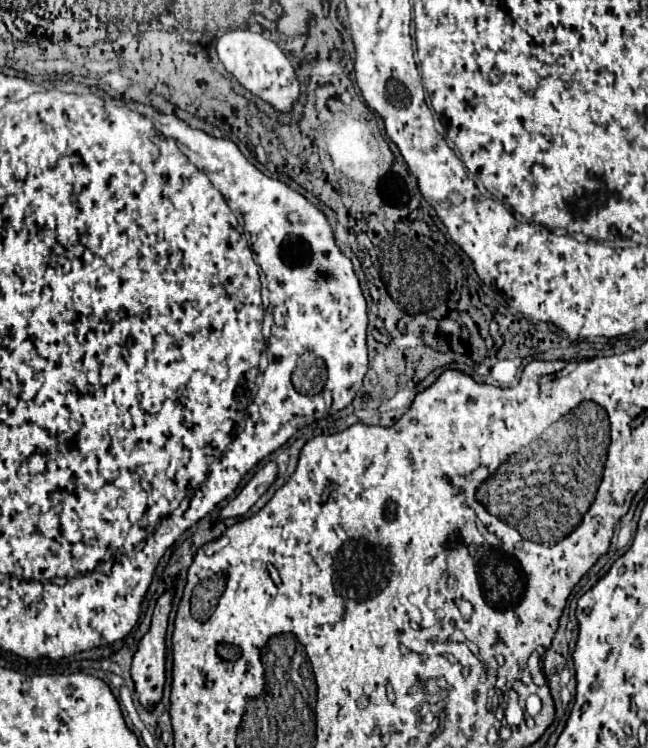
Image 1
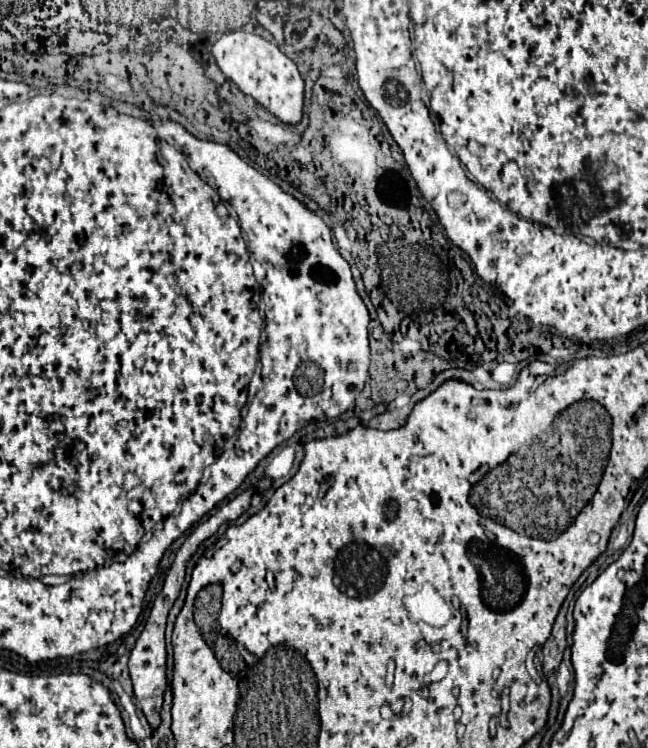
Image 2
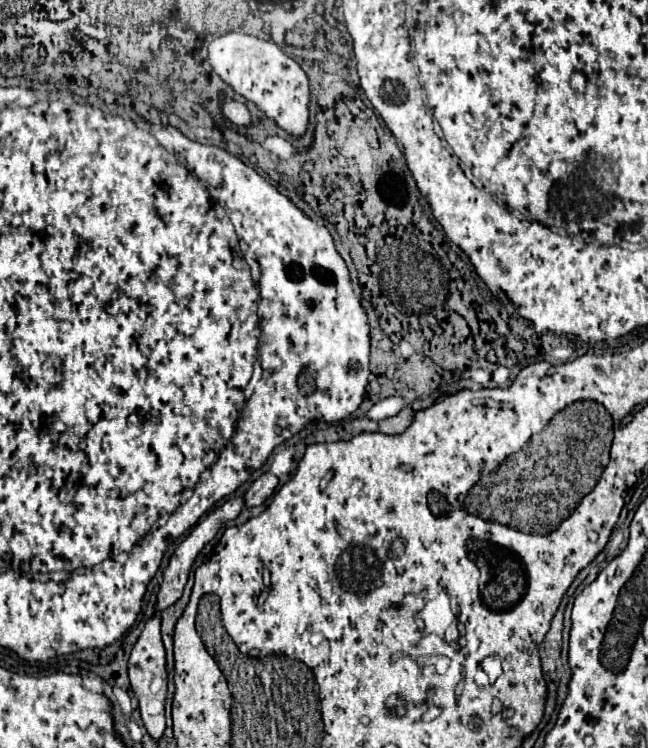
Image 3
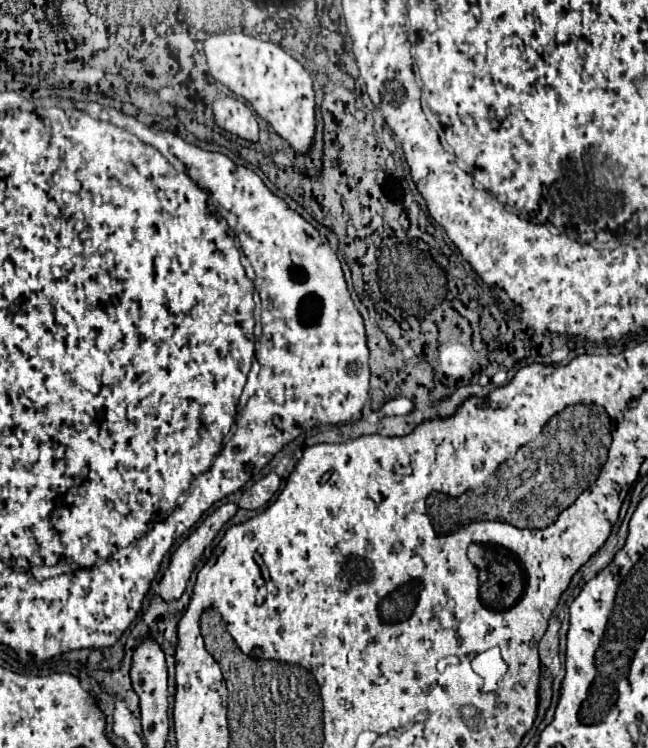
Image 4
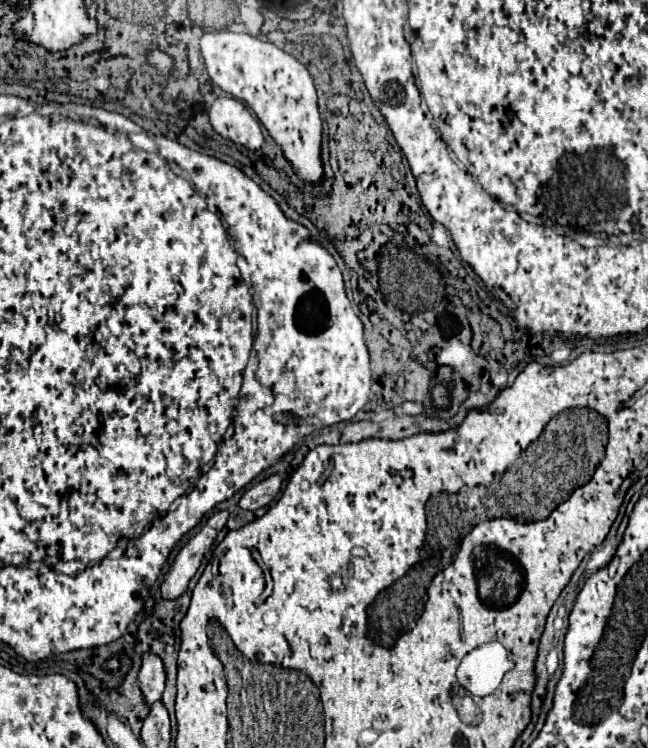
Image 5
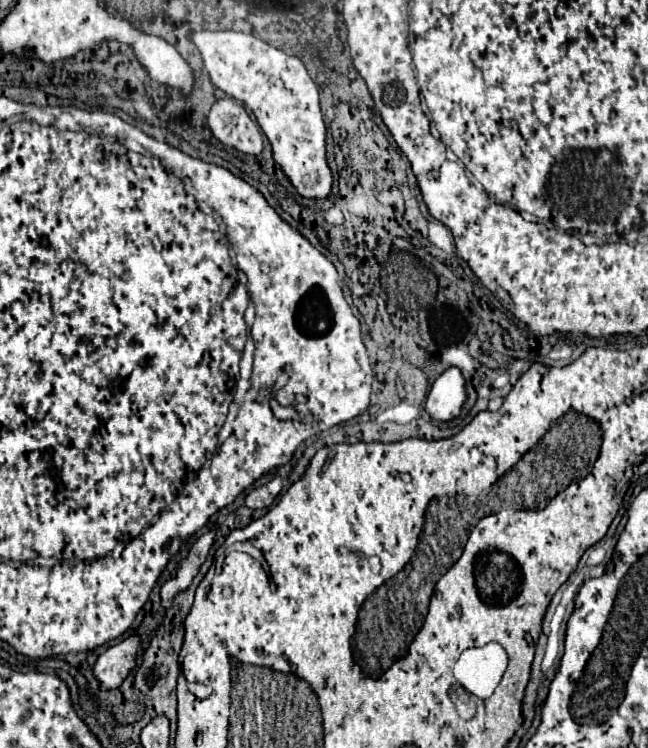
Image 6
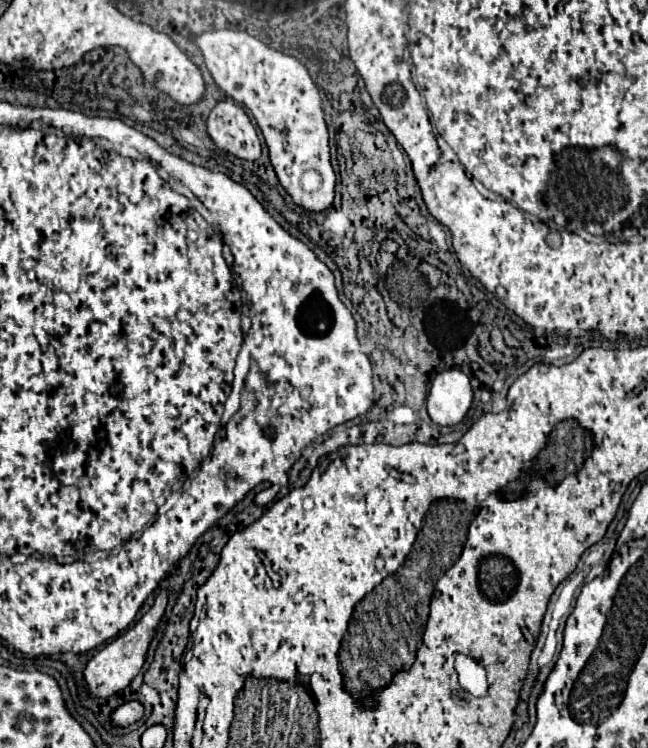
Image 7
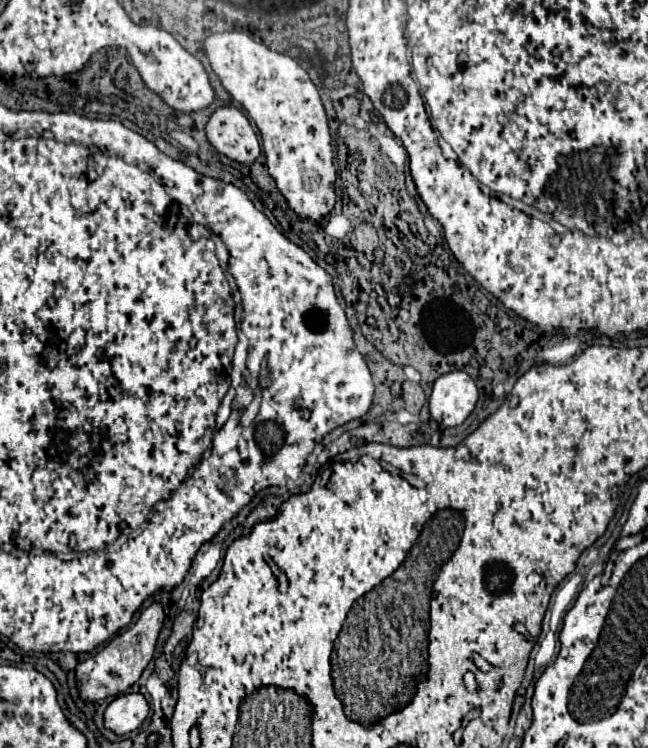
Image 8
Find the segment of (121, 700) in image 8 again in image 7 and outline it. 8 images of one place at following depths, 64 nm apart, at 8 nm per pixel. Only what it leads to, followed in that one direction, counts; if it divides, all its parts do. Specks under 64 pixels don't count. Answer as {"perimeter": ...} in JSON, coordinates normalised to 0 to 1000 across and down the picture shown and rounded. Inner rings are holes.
{"perimeter":[[[198,936],[170,952],[170,963],[182,973],[194,973],[222,957],[222,944],[213,936]]]}

